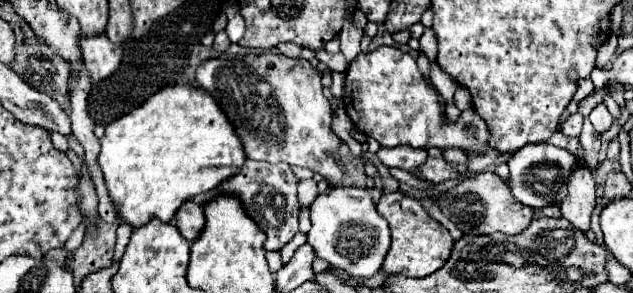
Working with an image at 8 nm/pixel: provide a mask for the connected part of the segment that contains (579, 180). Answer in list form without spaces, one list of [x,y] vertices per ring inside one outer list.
[[[577,156],[577,168],[573,170],[573,176],[569,176],[567,190],[569,194],[561,202],[561,214],[575,228],[587,232],[591,212],[595,208],[595,178],[591,174],[589,164],[581,156]]]

